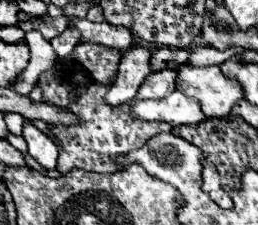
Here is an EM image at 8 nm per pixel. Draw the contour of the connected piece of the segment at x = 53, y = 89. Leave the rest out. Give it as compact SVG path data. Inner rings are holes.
M46 72L40 76L40 86L44 92L44 102L50 102L54 106L60 108L70 108L74 114L78 114L80 124L76 126L50 126L54 136L58 138L58 170L62 174L70 172L72 168L82 168L82 170L90 170L90 172L116 172L116 164L112 164L112 158L116 158L118 154L128 154L134 148L140 148L148 138L160 134L160 132L170 132L172 126L168 126L166 122L146 122L146 120L136 120L130 116L130 102L128 104L120 104L120 106L108 106L104 102L104 94L108 90L108 86L102 86L98 82L92 82L88 86L88 92L76 98L70 98L68 94L68 74L60 76L60 78L52 78L52 72Z

